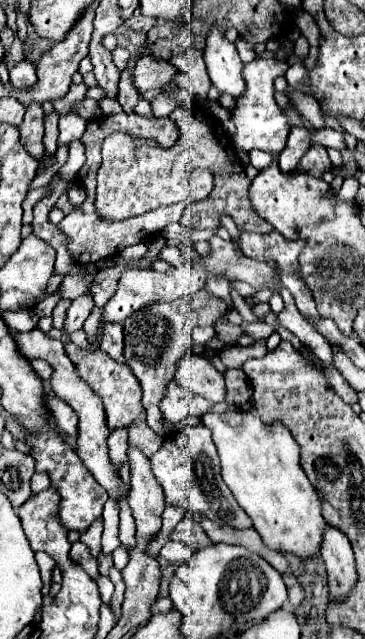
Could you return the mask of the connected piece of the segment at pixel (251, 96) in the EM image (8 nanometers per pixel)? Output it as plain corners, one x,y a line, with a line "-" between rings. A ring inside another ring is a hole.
254,58
250,64
244,66
242,76
246,80
246,90
238,98
236,108
232,110
232,122
236,124
236,146
240,150
250,152
252,148
278,154
284,150
288,134
290,134
290,124
284,114
284,110
278,106
274,98
274,78
284,76
288,70
286,62
278,62
274,58

